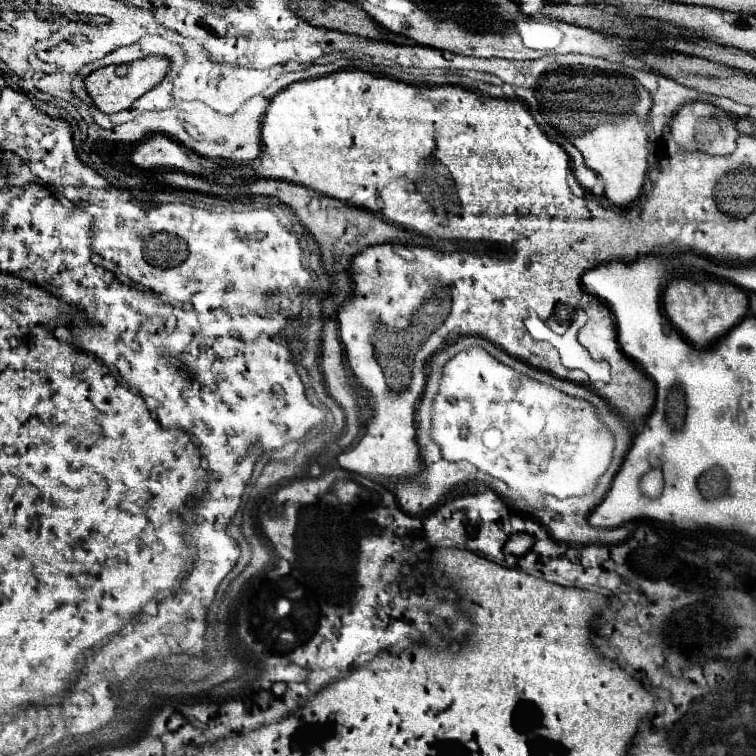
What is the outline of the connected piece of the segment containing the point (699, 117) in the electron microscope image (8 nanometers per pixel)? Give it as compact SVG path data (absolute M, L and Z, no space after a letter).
M690 101L686 107L682 107L674 117L672 117L672 137L680 149L686 151L706 151L710 155L728 155L736 149L736 139L738 139L738 129L736 129L736 117L728 115L720 107L704 101Z

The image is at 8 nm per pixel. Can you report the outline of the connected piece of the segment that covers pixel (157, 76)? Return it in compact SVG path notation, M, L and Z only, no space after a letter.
M160 55L142 57L142 59L132 61L128 65L108 65L108 67L102 67L86 77L86 91L92 97L94 105L102 113L118 113L118 111L130 107L146 91L154 89L166 77L168 69L170 69L170 59L160 57Z

